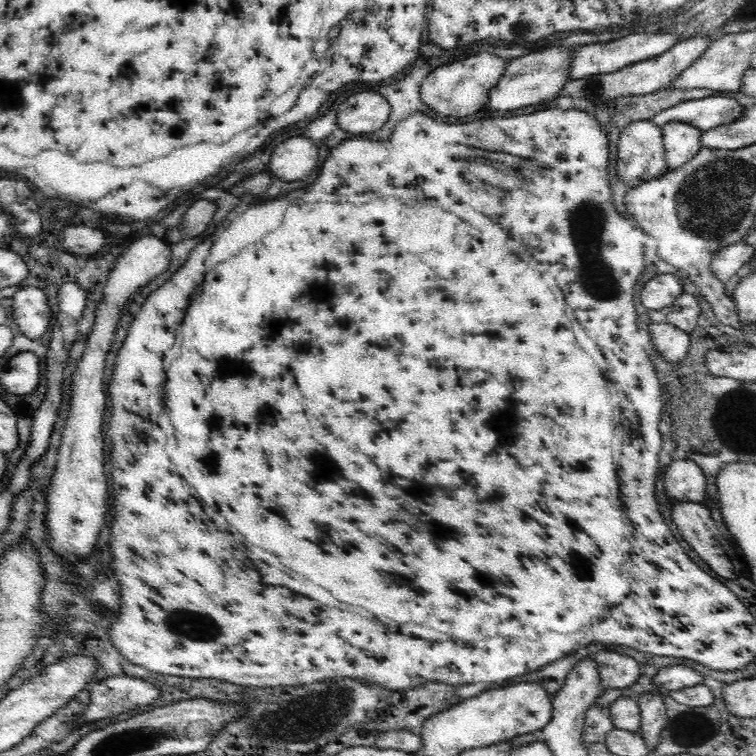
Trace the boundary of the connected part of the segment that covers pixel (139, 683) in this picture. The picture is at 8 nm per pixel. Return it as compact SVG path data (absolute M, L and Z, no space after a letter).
M130 674L114 675L90 685L90 704L81 716L81 724L101 720L109 722L118 712L152 704L160 692L152 682Z

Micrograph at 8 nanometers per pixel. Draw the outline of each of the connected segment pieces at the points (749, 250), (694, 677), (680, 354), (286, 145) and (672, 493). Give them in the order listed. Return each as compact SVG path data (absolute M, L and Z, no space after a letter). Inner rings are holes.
M743 241L734 242L734 244L726 245L726 248L720 248L720 252L712 254L708 269L712 271L712 275L722 283L729 281L732 274L736 274L740 270L742 264L746 264L754 254L752 243Z
M684 664L666 666L657 671L653 678L653 688L664 693L699 685L704 676L694 668Z
M650 323L648 332L656 353L664 361L674 364L684 360L690 346L690 337L686 333L668 323Z
M304 136L290 137L271 153L268 172L283 182L302 180L318 166L319 148Z
M674 460L665 469L663 479L663 489L668 499L676 500L678 504L682 502L702 503L706 496L706 479L702 469L692 460Z

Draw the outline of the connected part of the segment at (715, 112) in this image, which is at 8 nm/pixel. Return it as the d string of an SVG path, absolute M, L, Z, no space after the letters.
M710 94L698 100L679 102L654 114L648 121L660 128L669 122L683 122L706 131L720 124L730 124L744 112L744 108L736 99Z

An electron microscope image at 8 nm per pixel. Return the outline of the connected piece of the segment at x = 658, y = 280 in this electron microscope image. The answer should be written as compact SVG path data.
M661 274L642 286L639 298L646 310L656 310L670 306L681 294L682 287L678 280L673 275Z

